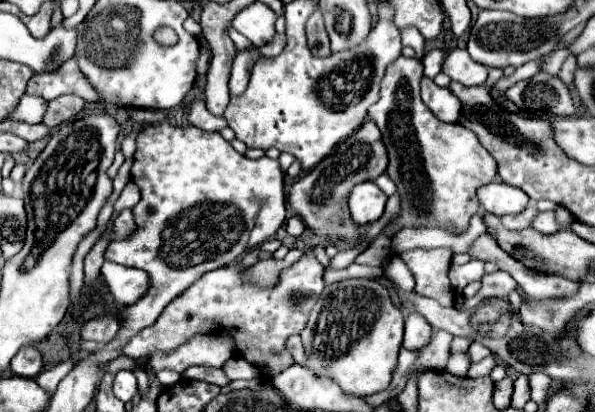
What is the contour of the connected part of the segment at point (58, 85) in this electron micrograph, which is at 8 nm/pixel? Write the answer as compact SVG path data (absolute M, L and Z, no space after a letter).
M75 53L54 74L36 74L28 82L28 94L40 94L44 100L54 100L62 94L78 94L86 102L96 102L96 90L92 90L88 80L84 80L84 74L80 74L77 58Z

